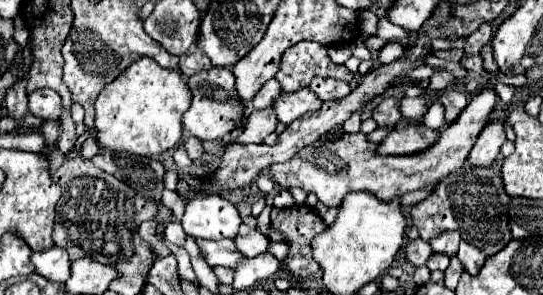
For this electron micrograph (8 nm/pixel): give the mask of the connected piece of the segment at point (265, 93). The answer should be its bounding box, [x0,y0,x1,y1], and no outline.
[252,79,280,109]

